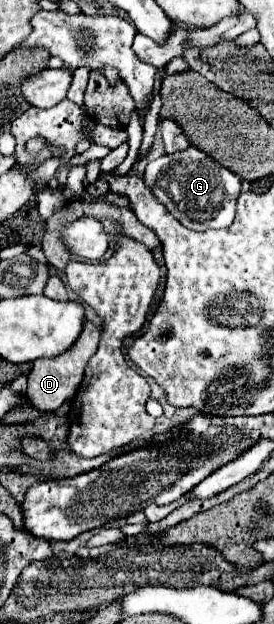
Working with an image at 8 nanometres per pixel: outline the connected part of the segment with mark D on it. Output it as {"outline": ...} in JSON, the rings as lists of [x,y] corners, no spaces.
{"outline":[[[91,321],[85,323],[81,337],[75,341],[75,345],[65,351],[61,357],[51,357],[51,359],[37,359],[29,371],[29,389],[27,389],[27,399],[41,411],[55,411],[61,407],[63,401],[71,399],[77,393],[77,387],[81,385],[83,379],[83,369],[89,361],[89,357],[97,351],[101,329],[95,327]]]}

